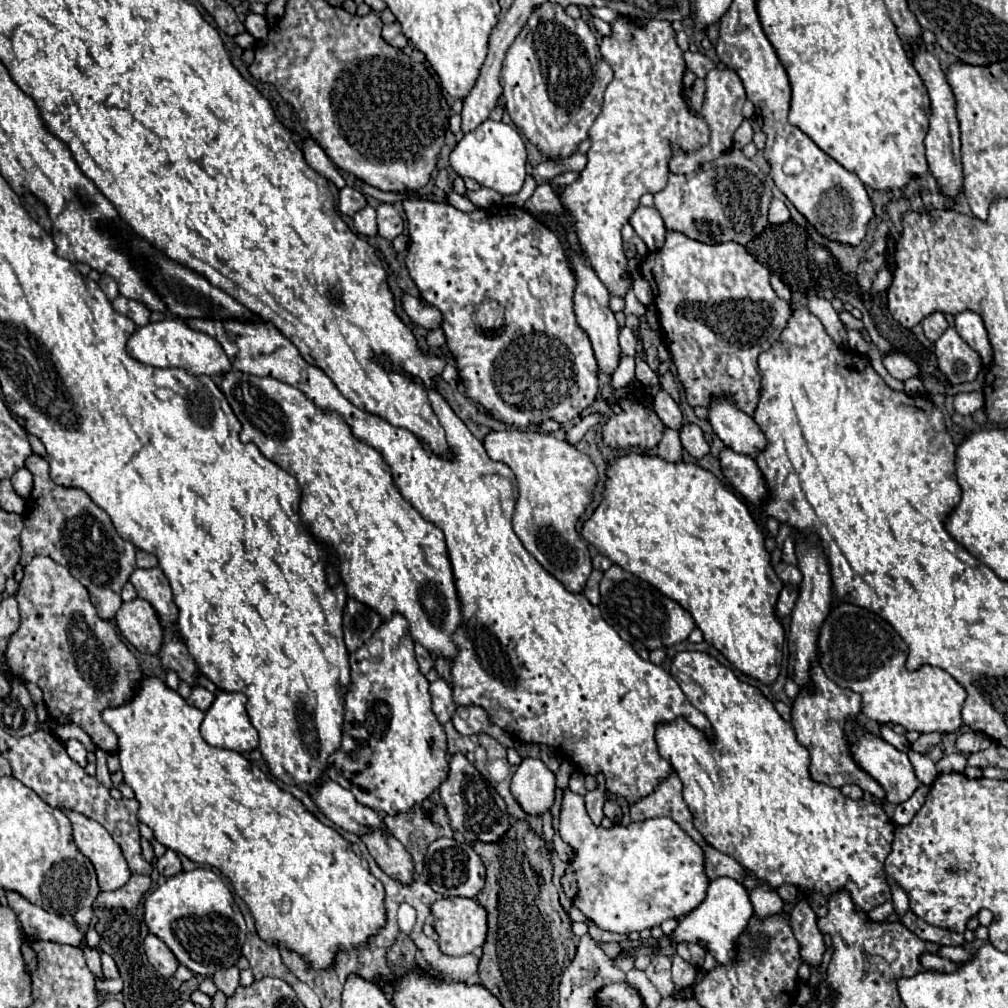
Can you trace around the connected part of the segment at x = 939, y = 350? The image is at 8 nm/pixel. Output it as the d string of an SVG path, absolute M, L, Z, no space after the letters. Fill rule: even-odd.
M948 328L934 344L938 368L950 380L950 384L972 382L982 366L976 350L972 350L954 328Z

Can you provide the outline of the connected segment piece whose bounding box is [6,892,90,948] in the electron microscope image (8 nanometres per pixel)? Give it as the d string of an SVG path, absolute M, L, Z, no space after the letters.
M6 892L6 898L12 904L14 912L18 914L20 926L32 938L50 940L56 944L68 944L76 948L90 948L86 942L86 934L76 924L70 924L64 918L30 904L16 892Z

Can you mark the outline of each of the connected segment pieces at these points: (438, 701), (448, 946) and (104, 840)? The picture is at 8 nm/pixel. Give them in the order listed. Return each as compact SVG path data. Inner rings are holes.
M438 678L436 682L430 684L430 694L432 694L432 708L434 708L436 718L442 724L446 724L456 710L454 700L452 700L452 688L442 678Z
M442 898L432 904L434 930L440 950L464 956L484 944L486 910L472 898Z
M62 810L72 822L72 838L78 850L92 862L102 890L118 890L128 878L128 864L112 836L96 822L74 810Z

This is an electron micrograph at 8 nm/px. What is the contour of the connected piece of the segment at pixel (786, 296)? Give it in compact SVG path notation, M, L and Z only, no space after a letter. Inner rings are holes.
M771 273L770 283L780 298L792 304L792 296L790 296L790 292L788 292L788 287L782 282L782 280L780 280L780 278L778 278L778 276L776 276L776 274Z

